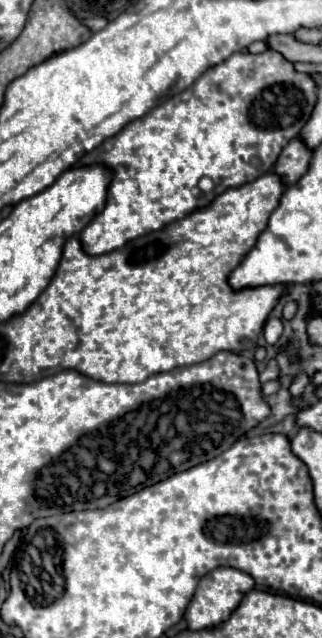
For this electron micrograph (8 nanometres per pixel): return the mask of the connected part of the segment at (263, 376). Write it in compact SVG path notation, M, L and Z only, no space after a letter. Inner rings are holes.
M272 358L268 361L266 369L260 373L260 381L266 383L266 381L270 381L270 379L278 379L278 377L280 377L280 367L278 367L276 360Z

